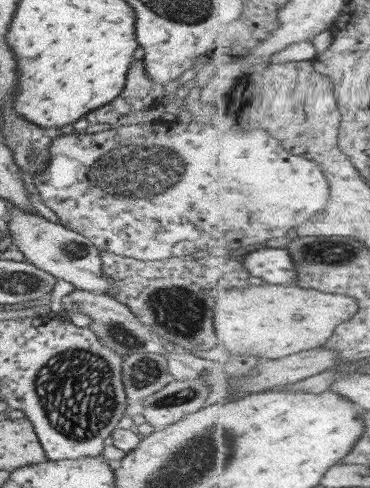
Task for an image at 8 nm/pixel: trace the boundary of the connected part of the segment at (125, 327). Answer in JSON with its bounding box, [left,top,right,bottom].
[61,289,165,359]

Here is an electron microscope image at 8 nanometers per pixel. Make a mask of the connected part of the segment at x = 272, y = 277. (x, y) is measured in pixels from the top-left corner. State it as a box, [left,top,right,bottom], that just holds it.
[244,248,297,285]

